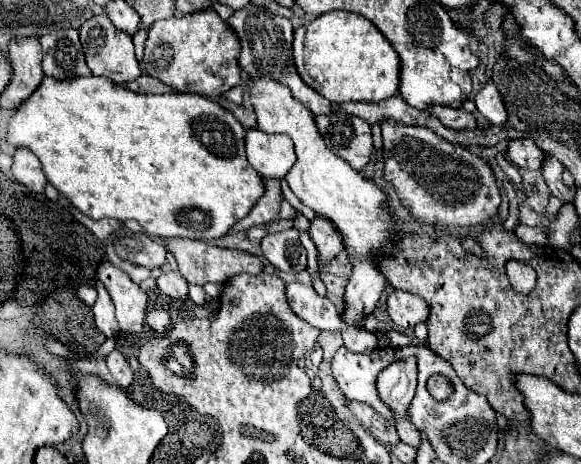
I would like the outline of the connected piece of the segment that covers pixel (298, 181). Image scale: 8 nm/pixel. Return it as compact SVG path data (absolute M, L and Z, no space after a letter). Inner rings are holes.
M259 78L251 80L249 88L251 88L251 102L257 112L257 126L271 134L287 134L295 144L297 162L285 176L291 190L295 192L297 198L303 200L303 204L313 208L317 214L329 218L343 236L345 250L349 252L353 264L353 274L345 288L341 316L345 324L363 328L365 318L373 314L379 296L387 286L387 280L373 266L373 256L377 252L391 252L391 244L397 238L397 228L393 226L389 214L383 210L385 194L379 186L363 178L363 174L353 170L345 160L337 158L333 152L327 150L323 138L317 132L313 114L291 96L287 86L275 80Z

